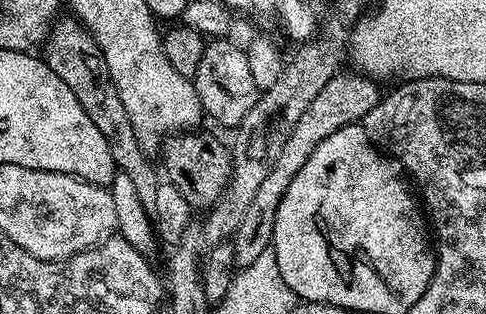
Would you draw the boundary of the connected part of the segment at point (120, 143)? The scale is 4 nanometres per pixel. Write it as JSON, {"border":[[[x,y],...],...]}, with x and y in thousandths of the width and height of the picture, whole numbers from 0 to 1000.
{"border":[[[150,54],[123,57],[111,76],[109,96],[93,137],[93,191],[107,229],[154,299],[163,334],[179,373],[187,376],[195,404],[210,424],[212,443],[220,449],[220,475],[228,484],[230,510],[237,513],[243,541],[259,551],[261,564],[276,580],[278,615],[294,650],[294,666],[313,682],[321,643],[325,589],[331,580],[325,541],[311,532],[300,484],[296,484],[278,436],[278,417],[270,401],[267,373],[253,347],[251,322],[245,315],[243,287],[220,232],[218,194],[202,153],[191,118],[165,70]]]}

